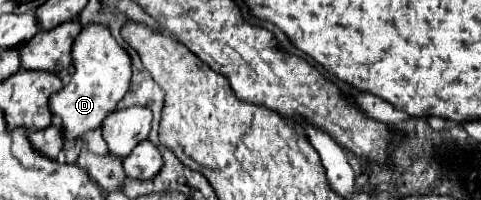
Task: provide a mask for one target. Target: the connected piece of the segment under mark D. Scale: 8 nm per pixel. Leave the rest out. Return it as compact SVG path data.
M105 25L83 27L79 37L75 39L71 57L75 73L71 75L69 85L65 85L49 99L53 115L61 117L61 131L65 141L81 139L81 135L85 135L87 131L101 127L103 119L111 111L115 111L117 103L127 93L131 79L131 59L125 49L113 39Z

